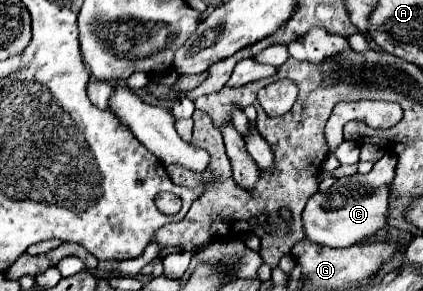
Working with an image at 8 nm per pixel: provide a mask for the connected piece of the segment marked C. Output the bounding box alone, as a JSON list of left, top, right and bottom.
[302,153,396,247]

